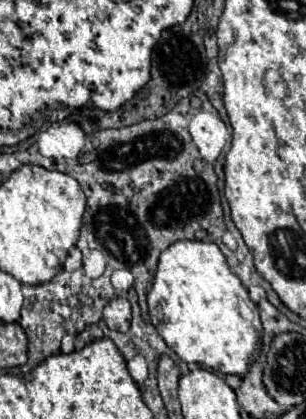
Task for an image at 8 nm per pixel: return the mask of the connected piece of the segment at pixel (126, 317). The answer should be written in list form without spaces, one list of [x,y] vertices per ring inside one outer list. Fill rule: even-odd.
[[[113,298],[105,310],[103,310],[103,320],[109,328],[115,328],[117,332],[127,332],[131,324],[131,304],[127,298]]]

